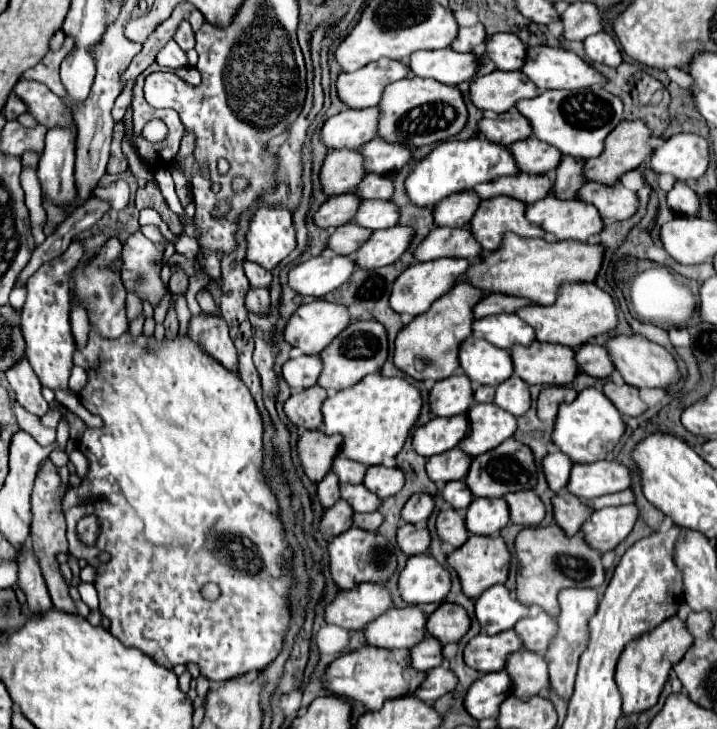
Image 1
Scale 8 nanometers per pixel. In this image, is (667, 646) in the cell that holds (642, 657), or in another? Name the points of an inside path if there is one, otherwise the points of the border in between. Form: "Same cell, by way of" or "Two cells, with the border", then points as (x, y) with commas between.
Same cell, by way of (653, 647)

